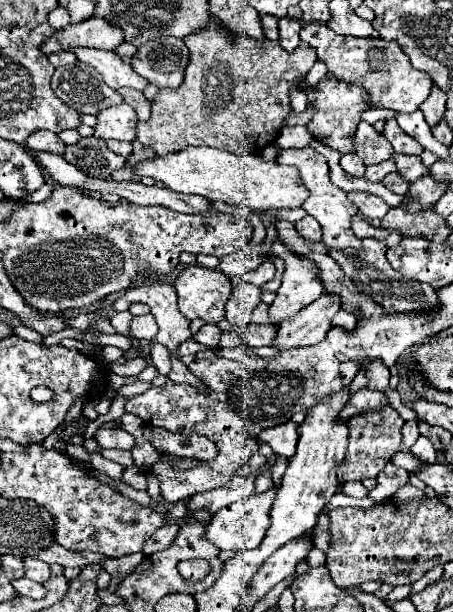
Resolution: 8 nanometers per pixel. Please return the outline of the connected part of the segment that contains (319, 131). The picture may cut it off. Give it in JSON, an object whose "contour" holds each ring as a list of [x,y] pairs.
{"contour":[[[327,73],[315,87],[309,87],[305,81],[307,75],[303,75],[297,81],[297,87],[307,95],[307,105],[315,109],[311,121],[305,125],[307,131],[321,143],[329,145],[331,149],[337,149],[339,153],[353,153],[353,137],[355,137],[355,127],[361,123],[361,113],[371,109],[371,95],[363,91],[363,87],[343,83],[341,79],[333,79],[331,73]]]}

